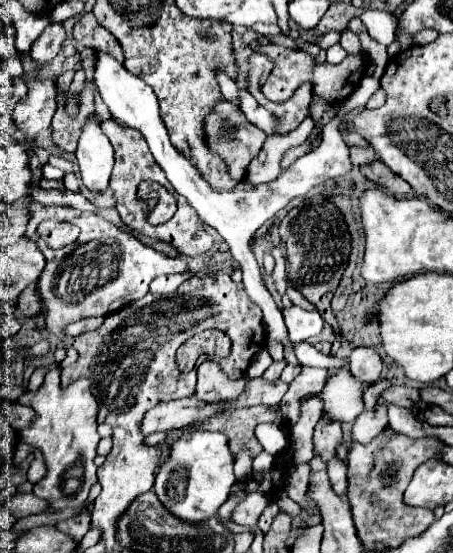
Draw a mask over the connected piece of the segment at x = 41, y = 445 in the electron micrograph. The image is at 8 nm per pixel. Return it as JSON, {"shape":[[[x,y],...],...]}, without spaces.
{"shape":[[[51,368],[37,392],[25,392],[19,404],[35,410],[35,420],[31,426],[21,430],[23,442],[39,448],[47,462],[47,476],[33,486],[37,498],[49,498],[51,506],[47,512],[55,512],[67,506],[79,506],[89,496],[91,486],[97,482],[97,466],[93,458],[97,456],[97,398],[91,392],[91,382],[87,378],[75,380],[71,386],[61,388],[59,368]]]}

